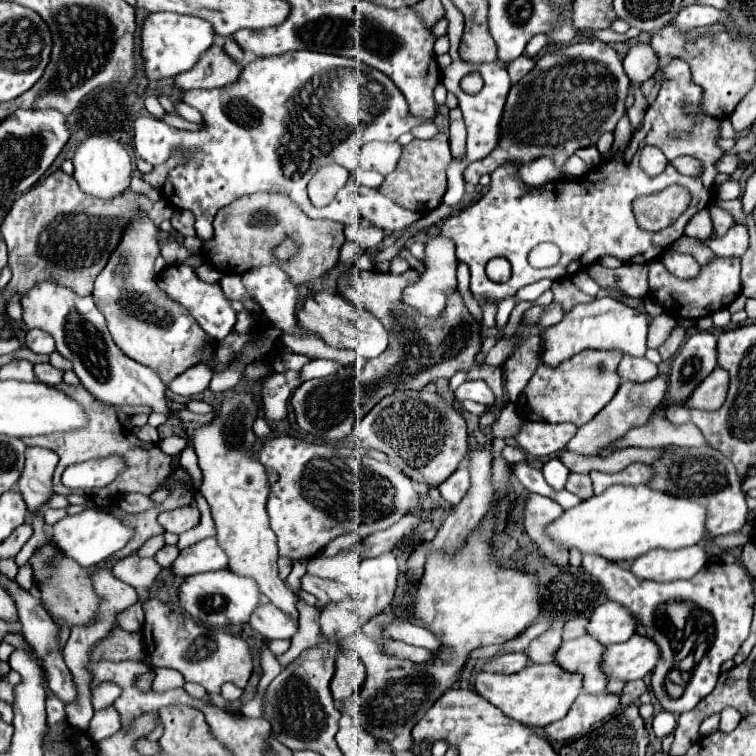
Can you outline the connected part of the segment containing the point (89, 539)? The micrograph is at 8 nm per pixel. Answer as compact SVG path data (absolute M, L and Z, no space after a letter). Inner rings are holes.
M85 509L77 515L63 517L61 521L57 521L51 527L51 543L57 549L61 549L61 553L65 557L71 557L73 561L77 561L83 567L95 567L101 561L109 559L115 551L119 551L131 539L131 535L133 535L131 527L123 525L111 513L99 511L99 509Z

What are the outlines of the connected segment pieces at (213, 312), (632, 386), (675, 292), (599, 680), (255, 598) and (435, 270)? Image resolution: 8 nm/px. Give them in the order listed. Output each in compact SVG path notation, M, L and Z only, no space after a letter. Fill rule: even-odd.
M169 265L159 273L157 285L177 303L181 303L185 309L189 309L189 313L197 319L197 323L201 325L201 329L211 335L213 339L221 341L225 335L229 335L233 331L235 325L235 311L231 309L229 301L225 299L221 287L215 283L203 283L195 271L189 265Z
M657 375L655 379L651 379L647 383L627 383L625 381L619 387L619 391L615 393L615 397L611 399L611 403L605 409L601 409L601 413L597 417L593 417L589 423L585 423L577 429L575 437L565 445L565 449L581 453L581 455L601 455L603 449L607 449L615 441L623 439L629 429L645 425L649 415L661 405L665 391L667 391L667 381L663 375Z
M717 257L701 269L701 275L697 279L685 281L671 275L665 269L665 265L659 259L655 259L649 263L649 295L657 299L669 315L677 315L679 319L699 319L729 307L737 299L737 295L741 293L739 271L741 271L739 257L729 257L729 259Z
M583 635L573 641L561 643L561 647L553 653L553 661L561 665L561 669L569 673L583 675L583 693L601 693L607 685L607 675L599 669L603 645L589 635Z
M229 569L207 571L199 575L187 577L179 587L179 607L191 619L203 621L205 625L223 627L229 623L247 623L253 609L259 605L259 589L257 583L249 577L241 577Z
M441 235L431 237L427 243L427 259L425 259L425 271L421 273L419 281L411 283L405 287L403 291L403 303L411 305L413 309L419 311L419 315L427 317L427 319L435 319L447 305L449 295L453 295L457 291L457 257L453 251L453 245L449 243L449 239L443 239Z

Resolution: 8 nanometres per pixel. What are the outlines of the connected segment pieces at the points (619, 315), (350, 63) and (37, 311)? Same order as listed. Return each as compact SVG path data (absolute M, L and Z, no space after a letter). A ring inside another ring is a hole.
M613 297L593 299L591 303L575 305L561 323L547 327L541 335L541 363L547 367L557 367L569 357L577 355L583 349L617 349L623 355L643 357L647 351L647 327L649 317L639 309L627 307Z
M289 51L283 55L261 57L247 63L237 81L209 91L185 91L183 101L197 107L203 113L205 129L181 131L153 117L143 117L135 121L133 143L135 143L137 155L151 165L165 163L169 157L167 153L169 145L177 145L175 151L181 151L181 155L185 157L185 163L177 165L169 173L169 179L165 181L163 191L165 191L165 197L169 197L169 203L173 207L193 211L197 219L195 231L197 231L197 237L203 241L213 237L213 219L221 207L229 205L237 197L259 193L259 191L277 191L277 193L289 195L313 219L331 219L345 225L353 225L353 223L359 225L361 221L369 221L373 227L379 227L385 233L401 233L421 217L415 211L395 205L391 199L387 199L377 191L371 191L369 187L363 189L363 185L357 181L357 175L353 175L353 171L357 171L357 155L363 143L369 143L375 139L395 141L403 133L423 123L421 119L415 119L409 115L407 101L403 93L399 93L395 83L387 75L379 73L377 69L371 69L369 65L363 65L361 61L331 55L331 53L317 53L317 51ZM351 93L357 93L361 97L361 105L355 105L355 109L349 109L347 99L343 105L343 97L349 97ZM325 163L339 163L347 167L351 175L347 185L333 199L333 203L329 203L327 207L313 207L313 203L307 197L307 183L311 175L315 175L315 171Z
M41 281L33 285L23 297L23 323L29 329L43 329L53 335L55 349L73 363L73 371L81 379L81 385L103 405L145 405L153 413L169 417L171 409L165 397L165 385L159 375L127 357L111 339L103 313L95 307L93 297L79 297L73 289L65 285L55 285L53 281Z

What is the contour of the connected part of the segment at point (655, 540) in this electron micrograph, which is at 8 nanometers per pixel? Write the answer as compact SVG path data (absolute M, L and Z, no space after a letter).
M613 485L601 495L593 495L591 499L581 501L577 507L563 511L551 525L545 529L547 537L559 545L565 551L577 549L579 553L593 553L601 555L607 561L633 561L641 555L645 555L651 549L683 549L689 545L697 545L705 533L705 509L691 501L681 497L671 497L661 491L653 491L647 485L637 487L625 487L625 485Z

